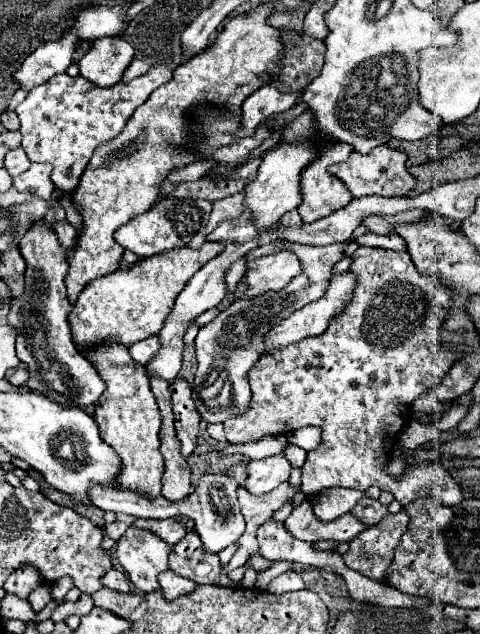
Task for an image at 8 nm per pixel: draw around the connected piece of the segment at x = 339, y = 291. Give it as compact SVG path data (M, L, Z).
M343 272L339 276L335 276L325 292L325 296L321 300L315 300L313 304L307 304L305 308L293 312L293 316L281 320L281 324L273 326L267 334L265 334L265 346L263 346L263 352L261 356L267 356L267 354L273 354L277 352L279 348L285 348L289 344L295 344L307 336L317 336L321 332L325 332L327 328L327 322L337 316L337 312L341 312L341 308L345 308L345 304L349 304L349 298L353 294L353 274L351 272Z

